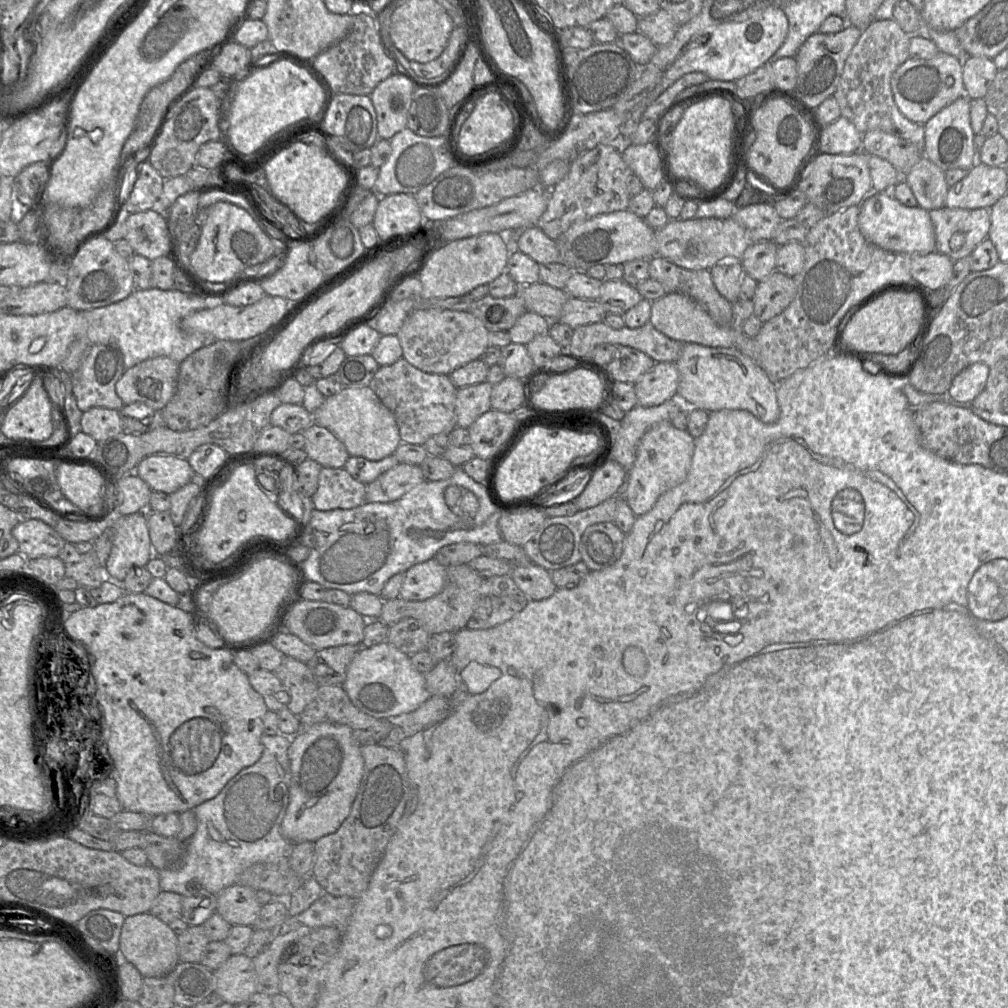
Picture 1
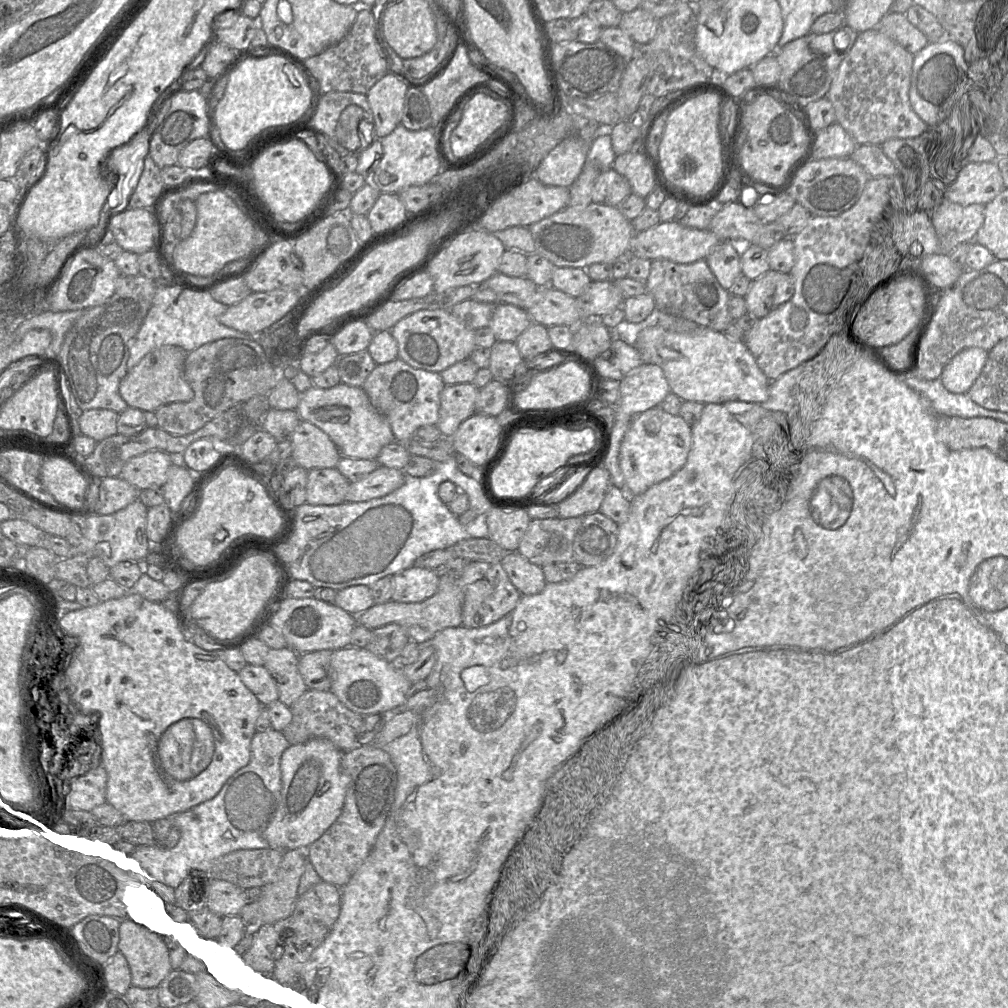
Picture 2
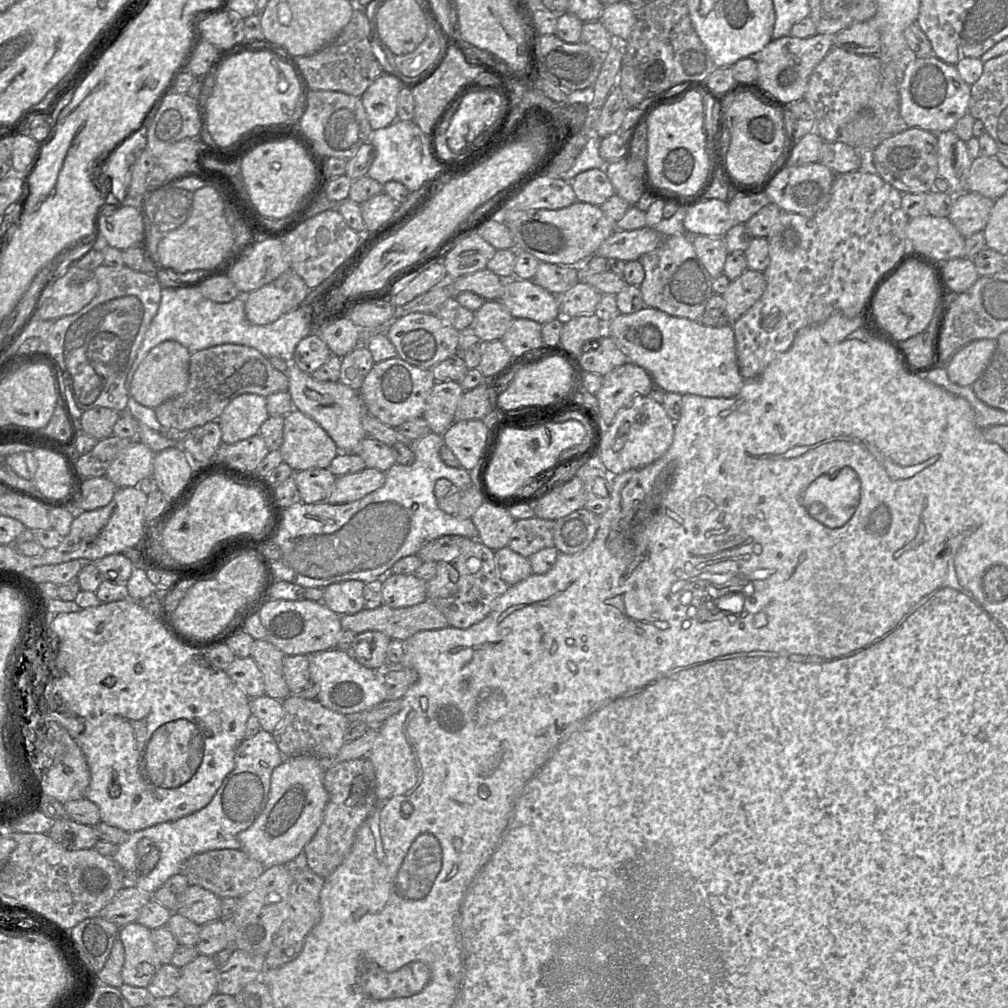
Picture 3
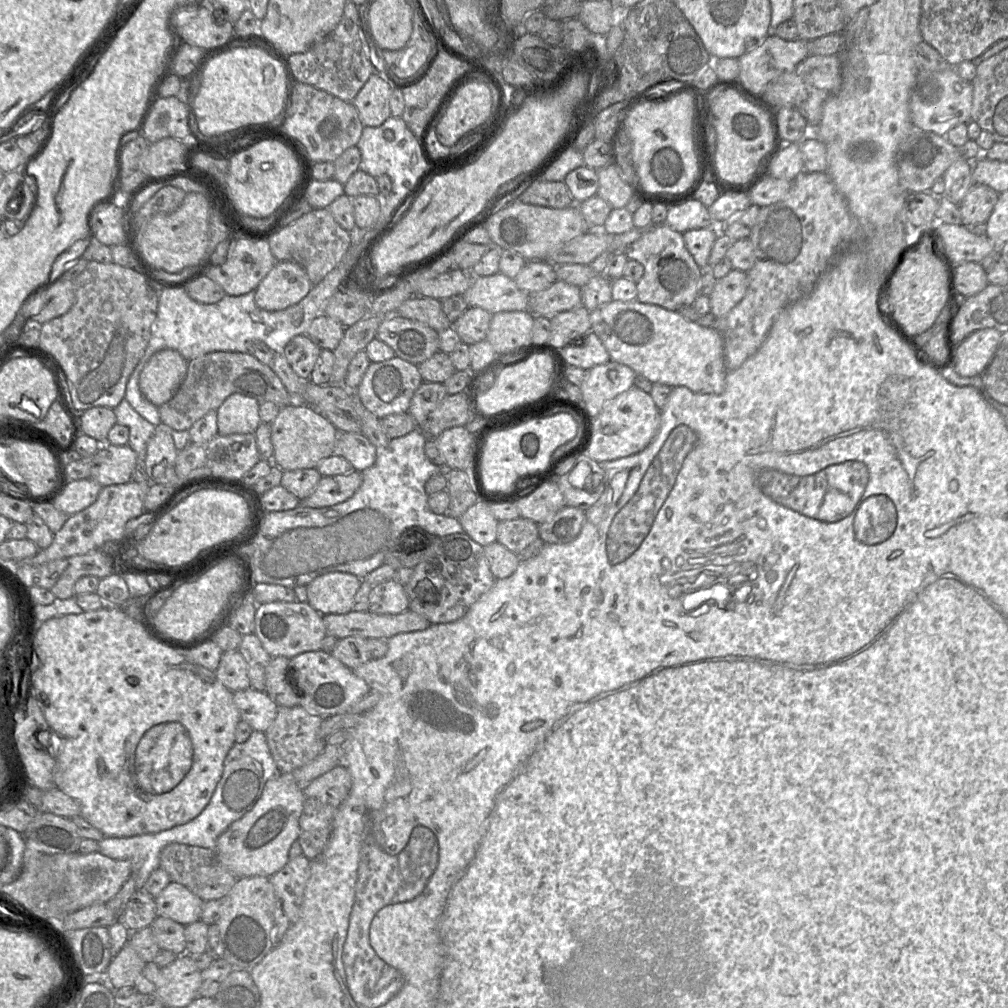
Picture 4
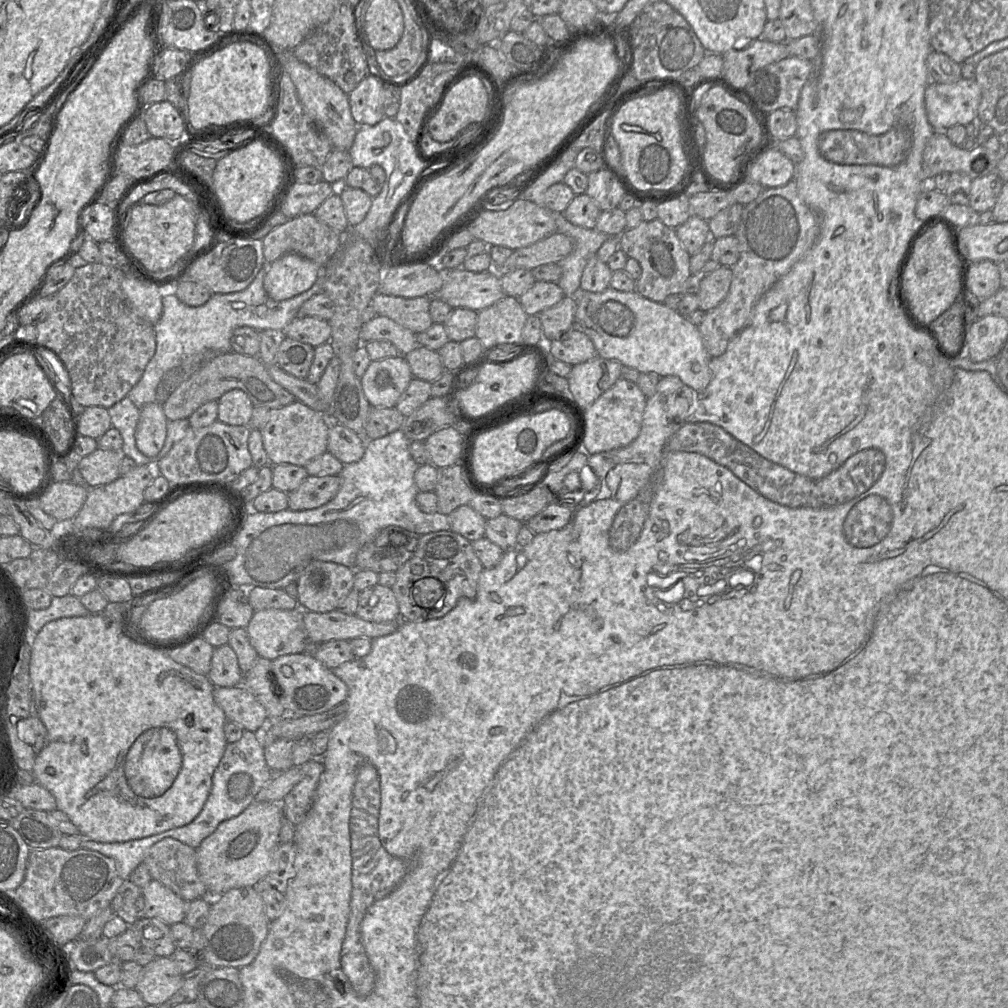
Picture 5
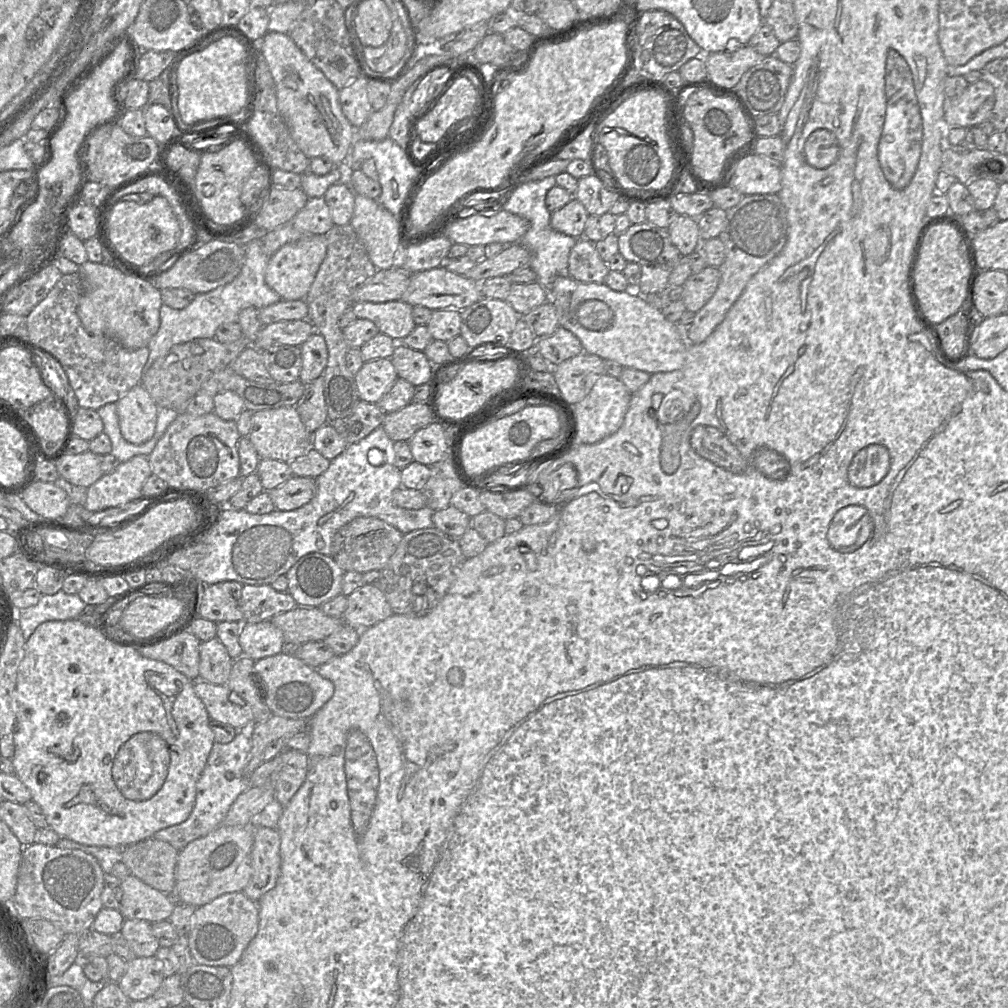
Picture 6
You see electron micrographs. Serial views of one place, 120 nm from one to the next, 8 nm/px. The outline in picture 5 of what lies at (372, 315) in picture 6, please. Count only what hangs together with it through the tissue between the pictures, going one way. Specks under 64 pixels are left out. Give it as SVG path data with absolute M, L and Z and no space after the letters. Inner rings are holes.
M378 292L370 305L377 315L386 316L415 334L426 331L432 324L429 307L432 296L404 298Z

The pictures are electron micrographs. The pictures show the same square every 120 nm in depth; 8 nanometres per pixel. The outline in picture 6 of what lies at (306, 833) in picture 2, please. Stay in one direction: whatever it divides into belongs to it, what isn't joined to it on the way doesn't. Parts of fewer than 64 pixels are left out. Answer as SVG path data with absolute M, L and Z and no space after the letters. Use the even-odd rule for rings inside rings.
M218 825L208 835L190 842L178 853L175 886L172 898L176 903L203 906L215 898L232 892L242 892L250 880L251 848L255 825Z

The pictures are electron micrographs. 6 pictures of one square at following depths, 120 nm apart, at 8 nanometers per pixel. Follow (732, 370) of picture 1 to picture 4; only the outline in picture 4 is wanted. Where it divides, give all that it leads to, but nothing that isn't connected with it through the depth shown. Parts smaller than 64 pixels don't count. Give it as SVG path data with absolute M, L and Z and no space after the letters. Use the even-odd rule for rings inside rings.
M614 301L590 312L591 330L607 349L610 360L622 363L652 383L684 386L693 392L721 394L727 368L721 334L685 319L678 311L640 301Z

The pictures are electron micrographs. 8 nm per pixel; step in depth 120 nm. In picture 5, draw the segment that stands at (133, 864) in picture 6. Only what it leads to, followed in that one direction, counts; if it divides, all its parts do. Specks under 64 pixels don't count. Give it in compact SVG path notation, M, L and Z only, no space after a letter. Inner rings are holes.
M163 838L146 851L142 863L147 866L153 880L165 885L186 902L211 896L198 874L196 849L179 840Z

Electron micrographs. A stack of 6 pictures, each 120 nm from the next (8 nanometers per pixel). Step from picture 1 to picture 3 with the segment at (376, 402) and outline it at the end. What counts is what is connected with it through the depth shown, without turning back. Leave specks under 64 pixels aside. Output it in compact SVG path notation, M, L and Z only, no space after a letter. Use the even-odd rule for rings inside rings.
M290 363L284 374L289 381L288 392L294 409L315 420L334 440L340 452L356 453L361 441L367 436L362 423L368 409L359 391L342 384L340 381L318 382L293 363Z

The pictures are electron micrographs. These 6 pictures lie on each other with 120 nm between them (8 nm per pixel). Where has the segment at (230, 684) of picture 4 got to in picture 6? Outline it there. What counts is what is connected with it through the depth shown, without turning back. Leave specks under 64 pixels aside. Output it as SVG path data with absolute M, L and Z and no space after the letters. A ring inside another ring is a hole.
M215 637L201 642L199 647L199 677L201 680L216 685L226 685L234 660L227 648Z

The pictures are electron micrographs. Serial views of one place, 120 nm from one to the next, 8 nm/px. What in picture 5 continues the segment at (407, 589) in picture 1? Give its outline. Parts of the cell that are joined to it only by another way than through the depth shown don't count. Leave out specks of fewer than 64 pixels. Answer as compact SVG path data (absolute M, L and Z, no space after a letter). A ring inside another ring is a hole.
M376 584L360 591L356 615L377 623L399 620L400 611L391 587Z

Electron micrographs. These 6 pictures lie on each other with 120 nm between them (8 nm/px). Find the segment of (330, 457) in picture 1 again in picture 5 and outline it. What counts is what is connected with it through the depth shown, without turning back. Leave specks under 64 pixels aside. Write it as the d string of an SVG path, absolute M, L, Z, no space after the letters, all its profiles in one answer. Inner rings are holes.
M301 401L269 410L268 421L259 429L269 465L293 464L305 467L327 451L330 421Z

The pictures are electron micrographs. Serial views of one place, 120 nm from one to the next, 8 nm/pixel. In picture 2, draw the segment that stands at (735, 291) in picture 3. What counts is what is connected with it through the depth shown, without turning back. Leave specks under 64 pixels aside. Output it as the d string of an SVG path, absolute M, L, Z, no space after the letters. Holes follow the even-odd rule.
M768 270L751 280L744 296L747 313L754 320L767 316L793 295L793 284L789 273Z

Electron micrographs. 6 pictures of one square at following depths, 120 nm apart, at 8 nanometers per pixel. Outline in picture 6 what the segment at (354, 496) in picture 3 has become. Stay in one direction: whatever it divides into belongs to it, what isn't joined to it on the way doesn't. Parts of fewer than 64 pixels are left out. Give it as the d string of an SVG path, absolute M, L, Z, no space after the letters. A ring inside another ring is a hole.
M293 476L268 492L276 510L291 511L310 502L316 491L316 479Z

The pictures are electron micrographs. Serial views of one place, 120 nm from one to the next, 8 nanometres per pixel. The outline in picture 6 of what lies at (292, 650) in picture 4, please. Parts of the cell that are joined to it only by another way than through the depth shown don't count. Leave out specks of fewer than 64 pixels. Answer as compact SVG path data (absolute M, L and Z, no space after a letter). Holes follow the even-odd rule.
M270 620L242 623L239 643L244 656L260 660L284 651L286 645L282 631Z

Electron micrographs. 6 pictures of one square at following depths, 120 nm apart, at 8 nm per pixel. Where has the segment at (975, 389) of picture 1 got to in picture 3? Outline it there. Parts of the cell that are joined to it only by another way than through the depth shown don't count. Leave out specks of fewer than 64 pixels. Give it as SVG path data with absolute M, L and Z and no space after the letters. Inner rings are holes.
M991 339L974 340L959 349L944 365L948 378L959 386L971 386L988 366L996 341Z

